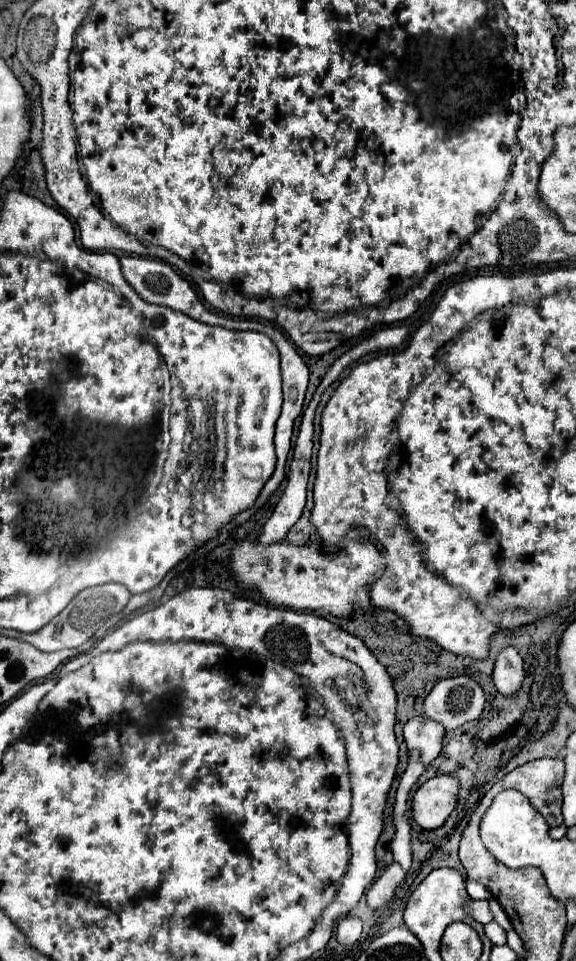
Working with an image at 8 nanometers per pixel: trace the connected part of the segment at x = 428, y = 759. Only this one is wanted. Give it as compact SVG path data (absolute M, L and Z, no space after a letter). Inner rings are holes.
M424 715L410 719L404 725L404 741L408 745L408 751L418 751L420 761L424 765L430 765L442 751L442 739L444 739L442 727L438 723L430 723Z

